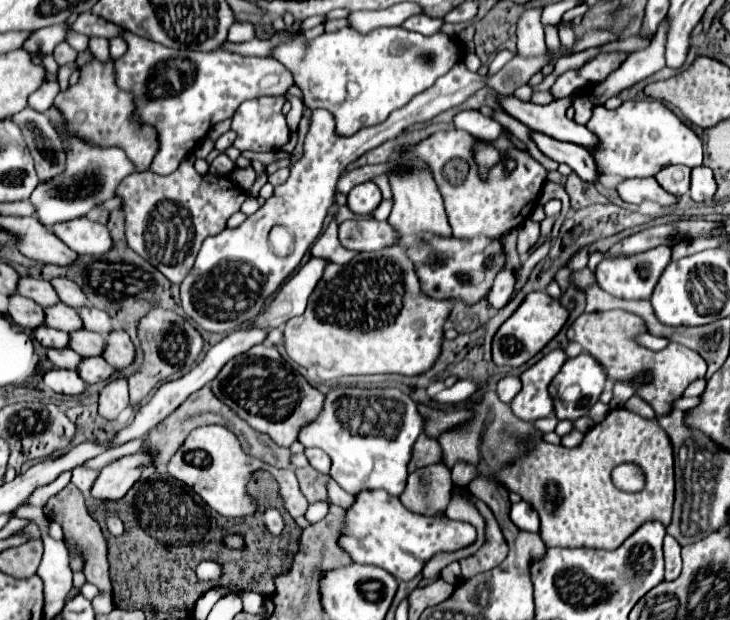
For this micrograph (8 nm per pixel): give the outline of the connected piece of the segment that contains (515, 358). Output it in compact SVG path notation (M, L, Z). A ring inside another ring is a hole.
M530 292L518 310L498 328L492 340L492 360L498 366L522 366L534 358L564 326L568 320L568 310L560 306L558 300L550 298L546 292Z

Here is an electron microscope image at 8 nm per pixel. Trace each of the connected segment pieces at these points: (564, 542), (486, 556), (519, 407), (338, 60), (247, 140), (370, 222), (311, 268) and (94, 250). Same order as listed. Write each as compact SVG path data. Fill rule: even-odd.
M626 408L610 410L610 414L594 424L584 440L576 448L554 446L544 440L534 442L530 454L518 460L514 466L502 470L498 474L500 482L510 490L522 496L540 516L540 538L548 548L604 548L616 550L628 536L632 536L644 522L660 520L664 526L672 522L674 506L674 453L666 432L658 426L658 420L642 418ZM634 462L642 466L646 474L646 488L636 494L620 492L614 484L610 484L610 470L614 464Z
M478 500L478 510L484 514L486 518L486 544L470 558L464 558L460 560L460 566L462 566L462 574L464 578L470 578L470 576L476 576L476 574L482 574L482 572L488 572L492 570L494 566L498 566L506 554L508 554L508 546L506 546L506 540L492 516L492 512L488 510L488 506L484 506L480 500Z
M556 348L520 374L522 390L510 402L514 416L526 422L536 422L554 414L554 400L548 392L548 386L560 372L566 358L566 352L562 348Z
M382 26L362 36L352 28L342 28L338 32L324 32L306 44L304 36L294 38L272 50L272 56L282 62L294 74L294 82L300 86L304 94L304 104L314 108L326 108L336 118L336 132L340 136L352 136L360 128L382 124L390 112L404 108L416 94L422 94L426 88L434 84L440 76L444 76L454 64L462 58L462 46L456 38L438 32L434 36L422 36L418 32L404 30L402 26Z
M264 96L264 98L246 100L238 106L238 112L232 118L232 130L238 134L234 140L234 146L240 152L244 152L244 150L274 152L274 150L280 150L290 140L286 116L282 114L284 100L286 100L284 96Z
M374 218L346 220L338 226L338 232L340 232L342 246L356 252L380 250L382 246L394 244L398 238L394 228L386 220L380 222Z
M310 258L274 296L272 304L254 320L254 326L276 328L306 310L306 302L322 278L324 268L330 264L326 258Z
M76 218L54 226L54 234L78 254L106 254L112 250L110 230L88 218Z

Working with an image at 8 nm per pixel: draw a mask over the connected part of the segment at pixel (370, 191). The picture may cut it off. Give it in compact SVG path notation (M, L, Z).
M374 182L358 184L348 192L348 208L358 216L372 214L378 208L380 200L382 200L380 188Z

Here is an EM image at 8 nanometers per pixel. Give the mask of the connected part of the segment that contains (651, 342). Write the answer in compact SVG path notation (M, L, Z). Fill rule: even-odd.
M648 334L648 336L640 338L640 344L646 346L646 348L650 348L650 350L662 350L668 344L668 338L660 338L660 336Z

